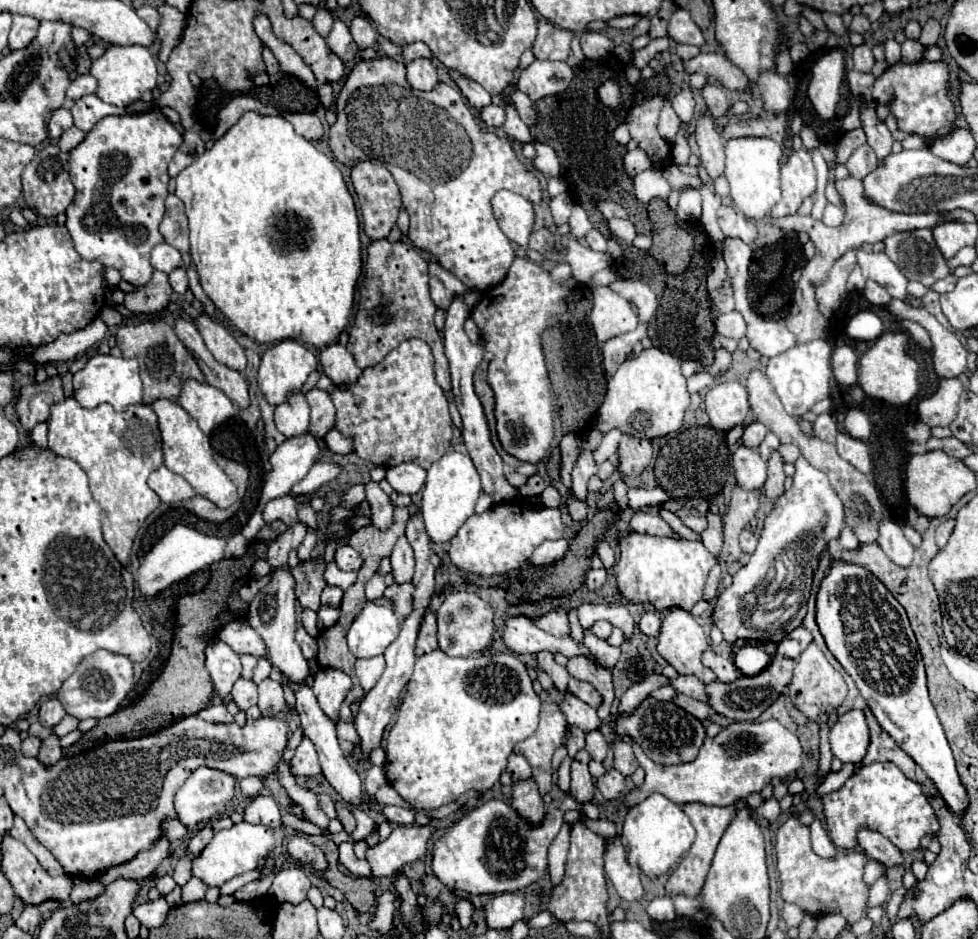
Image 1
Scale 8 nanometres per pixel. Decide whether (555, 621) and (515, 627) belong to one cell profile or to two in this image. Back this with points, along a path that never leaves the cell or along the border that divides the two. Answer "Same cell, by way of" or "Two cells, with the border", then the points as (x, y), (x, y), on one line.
Two cells, with the border (534, 621), (534, 624), (536, 624), (538, 628), (544, 630), (544, 632), (549, 632), (550, 634), (553, 634), (554, 636), (560, 638), (571, 636)

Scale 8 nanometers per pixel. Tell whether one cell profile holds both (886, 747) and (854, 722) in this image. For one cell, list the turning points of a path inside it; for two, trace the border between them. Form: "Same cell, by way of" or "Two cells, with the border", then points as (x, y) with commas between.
Two cells, with the border (861, 763), (862, 758), (864, 758), (864, 756), (866, 755), (870, 743), (869, 728), (862, 707)

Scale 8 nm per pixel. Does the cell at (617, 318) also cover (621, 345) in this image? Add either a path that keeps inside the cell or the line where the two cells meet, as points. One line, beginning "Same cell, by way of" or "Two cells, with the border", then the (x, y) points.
Two cells, with the border (600, 346), (603, 345), (604, 342), (610, 340), (610, 338), (615, 338), (620, 334), (625, 334), (634, 331), (637, 328), (637, 325), (641, 323)

